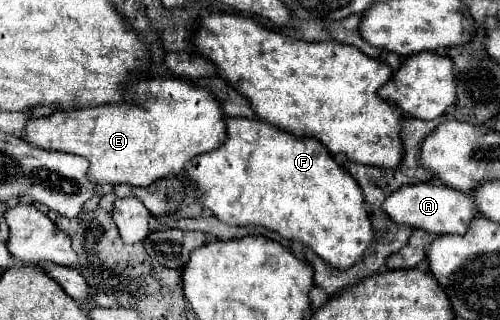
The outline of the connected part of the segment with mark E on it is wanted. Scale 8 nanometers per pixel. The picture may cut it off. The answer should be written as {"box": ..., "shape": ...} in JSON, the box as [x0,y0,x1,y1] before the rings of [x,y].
{"box":[25,78,225,186],"shape":[[[143,78],[129,84],[129,98],[117,104],[101,104],[87,108],[71,108],[57,110],[47,118],[29,120],[25,126],[25,140],[41,150],[59,150],[77,154],[89,160],[87,176],[95,184],[131,184],[131,186],[149,186],[155,180],[167,176],[169,172],[183,172],[185,164],[203,152],[211,152],[219,148],[225,138],[225,114],[221,110],[219,100],[181,78]]]}

